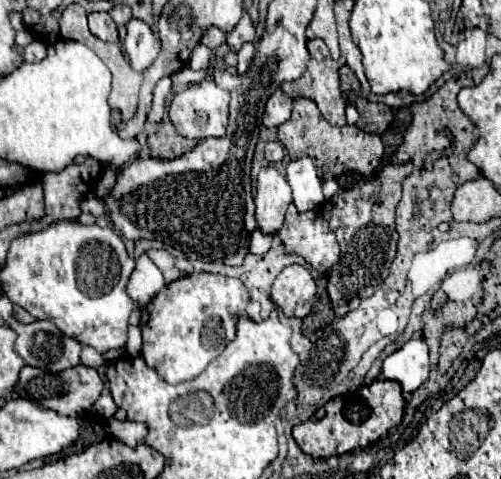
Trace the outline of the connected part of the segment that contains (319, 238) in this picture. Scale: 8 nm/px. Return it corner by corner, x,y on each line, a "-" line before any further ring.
290,205
278,237
286,253
300,255
320,273
328,273
338,261
340,249
336,237
318,211
298,213
296,207

